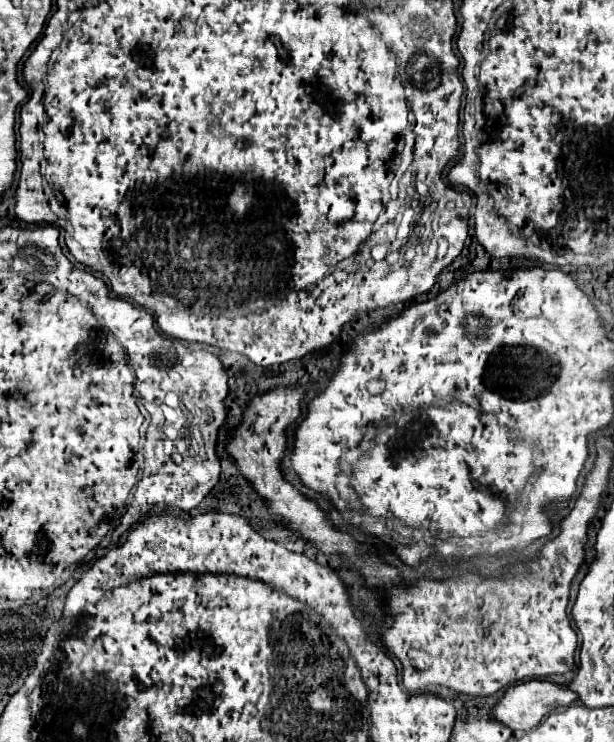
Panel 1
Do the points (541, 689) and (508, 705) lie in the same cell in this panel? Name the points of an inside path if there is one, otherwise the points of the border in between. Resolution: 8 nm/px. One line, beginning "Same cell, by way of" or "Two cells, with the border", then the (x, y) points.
Same cell, by way of (524, 695)

